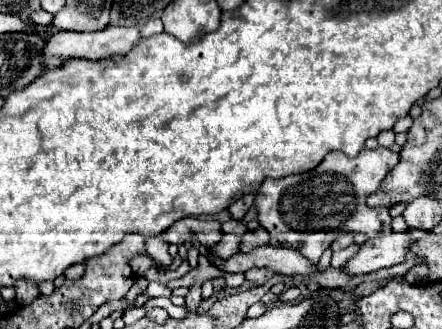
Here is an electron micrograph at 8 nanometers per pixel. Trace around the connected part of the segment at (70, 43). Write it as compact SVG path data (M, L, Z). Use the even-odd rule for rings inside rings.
M106 27L96 33L76 33L76 31L58 31L48 39L48 67L62 65L68 57L84 57L84 59L106 59L110 55L126 55L130 53L138 41L142 39L138 27Z

